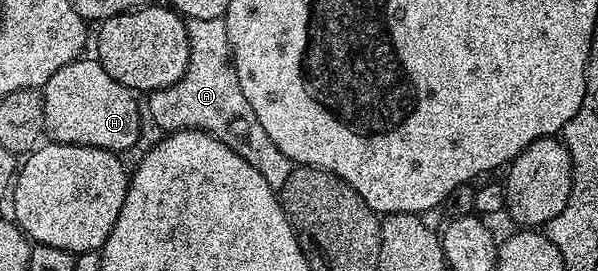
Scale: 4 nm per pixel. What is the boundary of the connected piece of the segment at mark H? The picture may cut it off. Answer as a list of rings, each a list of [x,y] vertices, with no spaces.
[[[78,58],[55,70],[41,92],[48,139],[59,144],[92,144],[108,152],[125,154],[141,136],[142,105],[137,105],[133,89],[115,82],[96,59],[85,59]]]

